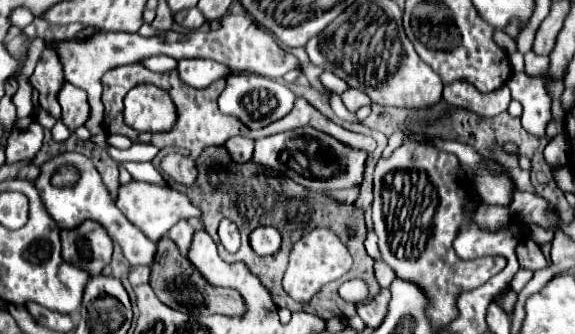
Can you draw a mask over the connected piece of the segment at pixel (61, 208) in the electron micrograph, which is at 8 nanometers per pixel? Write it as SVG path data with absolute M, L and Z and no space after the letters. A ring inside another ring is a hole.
M60 153L54 159L50 159L48 163L44 163L40 167L40 175L38 179L34 179L34 185L40 193L40 199L46 207L46 211L50 213L52 219L56 219L56 225L60 229L76 229L76 225L80 225L80 221L84 219L92 219L92 221L100 221L100 225L104 225L104 229L108 231L108 235L112 237L112 241L116 241L124 253L124 257L130 261L130 265L150 265L156 253L156 245L154 241L148 241L148 237L144 237L144 233L140 229L136 229L114 205L108 189L104 187L100 173L96 171L96 167L92 165L92 161L82 155L82 153ZM72 163L78 167L80 171L80 181L76 183L76 187L72 189L58 189L50 185L50 175L60 167Z

